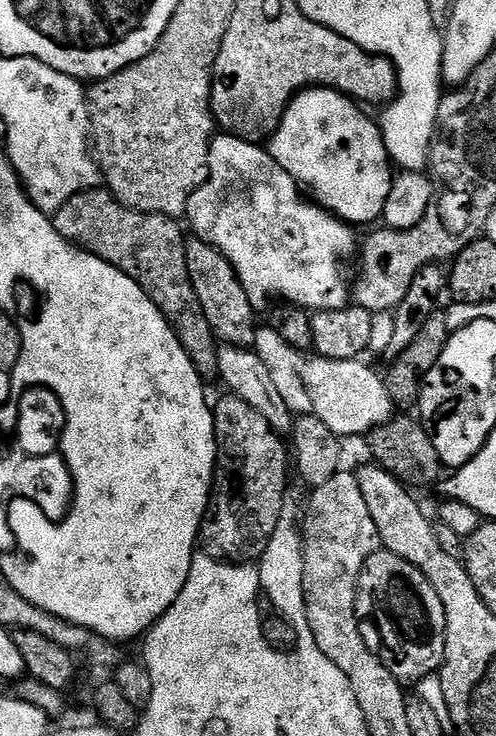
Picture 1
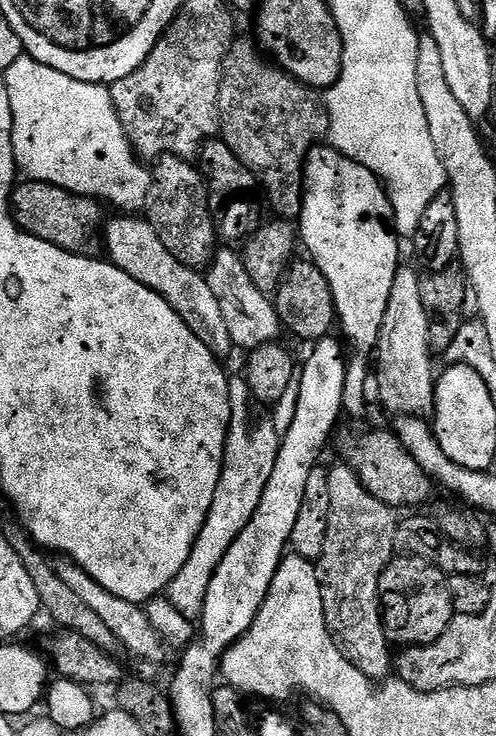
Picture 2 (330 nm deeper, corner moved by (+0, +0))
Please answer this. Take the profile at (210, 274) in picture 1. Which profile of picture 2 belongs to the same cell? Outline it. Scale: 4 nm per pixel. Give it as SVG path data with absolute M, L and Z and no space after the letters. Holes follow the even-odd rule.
M173 154L161 156L152 173L152 220L162 242L184 265L197 270L207 269L218 248L218 224L212 214L211 196L203 173L189 159Z

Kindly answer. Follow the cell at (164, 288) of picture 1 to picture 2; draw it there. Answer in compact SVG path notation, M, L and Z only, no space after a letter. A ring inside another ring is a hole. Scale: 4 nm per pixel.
M37 180L21 183L15 189L13 207L14 214L24 231L62 250L73 252L75 256L89 255L88 243L95 236L97 239L98 229L105 219L104 212L100 209L103 208L101 201L71 192L62 186L54 186ZM100 219L102 219L101 224ZM96 227L98 227L97 232Z

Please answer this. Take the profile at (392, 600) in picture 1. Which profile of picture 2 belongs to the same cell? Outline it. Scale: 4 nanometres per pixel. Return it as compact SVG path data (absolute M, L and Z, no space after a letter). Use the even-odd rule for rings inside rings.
M400 554L390 561L380 579L380 610L384 614L384 629L393 645L432 644L438 638L442 638L442 634L446 634L454 615L452 607L454 588L448 583L450 583L449 577L439 564L433 564L430 560Z

